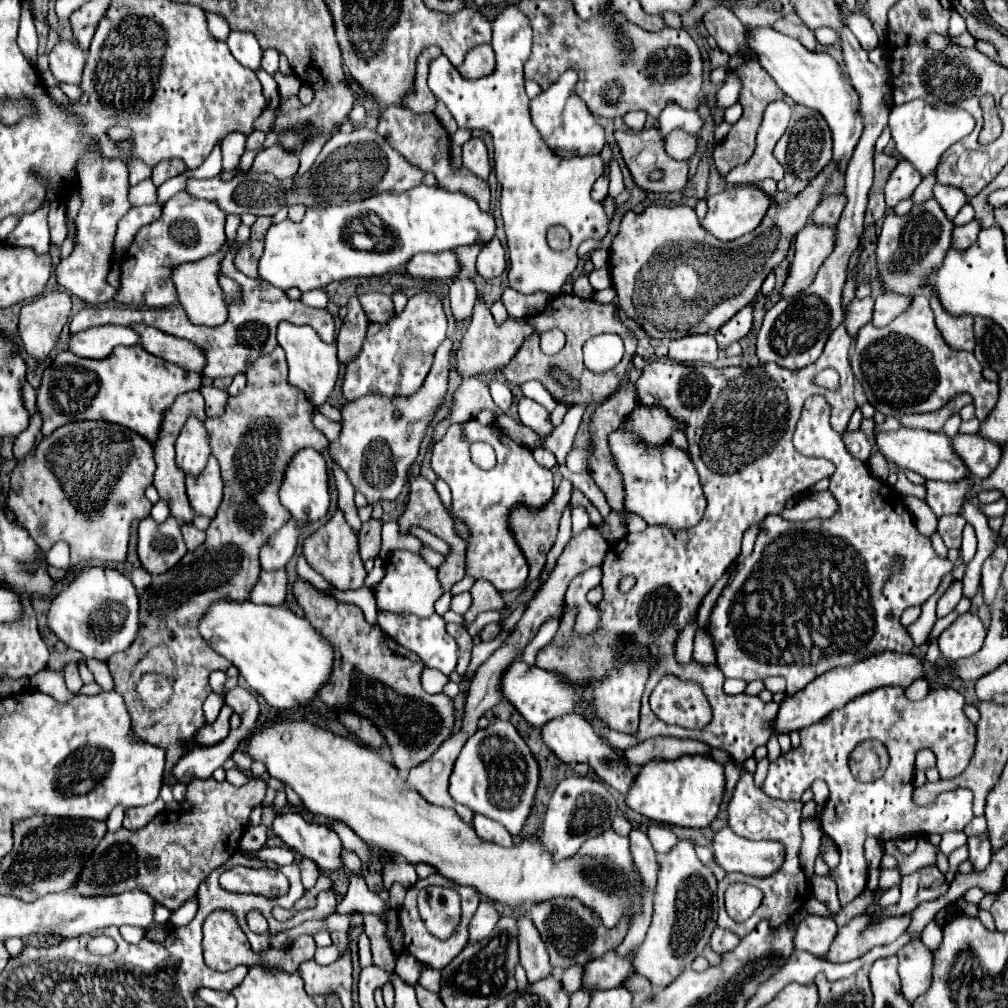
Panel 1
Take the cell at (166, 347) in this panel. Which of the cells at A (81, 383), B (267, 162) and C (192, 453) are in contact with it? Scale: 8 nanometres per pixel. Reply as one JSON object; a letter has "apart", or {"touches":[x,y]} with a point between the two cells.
{"A":{"touches":[168,361]},"B":"apart","C":"apart"}

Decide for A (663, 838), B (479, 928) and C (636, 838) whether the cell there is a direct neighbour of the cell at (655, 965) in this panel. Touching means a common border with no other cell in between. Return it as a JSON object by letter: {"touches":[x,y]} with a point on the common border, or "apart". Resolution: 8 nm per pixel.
{"A":{"touches":[669,850]},"B":"apart","C":{"touches":[657,872]}}

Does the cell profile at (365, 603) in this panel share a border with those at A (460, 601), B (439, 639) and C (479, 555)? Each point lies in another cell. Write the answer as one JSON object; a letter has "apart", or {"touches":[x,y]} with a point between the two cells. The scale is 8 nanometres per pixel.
{"A":"apart","B":{"touches":[376,616]},"C":"apart"}

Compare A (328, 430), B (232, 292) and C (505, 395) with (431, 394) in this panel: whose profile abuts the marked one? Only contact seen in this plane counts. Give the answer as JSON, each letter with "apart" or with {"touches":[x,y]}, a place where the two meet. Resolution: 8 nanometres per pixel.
{"A":{"touches":[339,434]},"B":"apart","C":"apart"}

